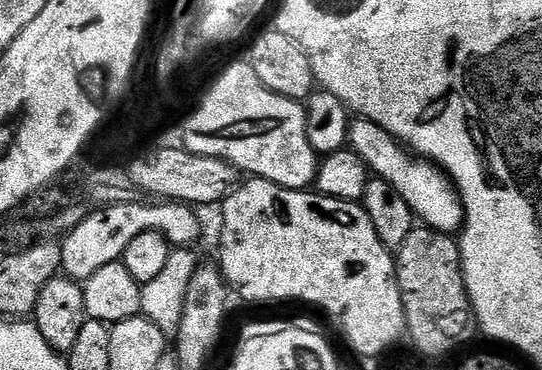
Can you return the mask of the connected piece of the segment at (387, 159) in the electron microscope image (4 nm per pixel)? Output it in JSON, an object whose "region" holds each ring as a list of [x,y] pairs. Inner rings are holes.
{"region":[[[353,120],[352,130],[348,133],[348,145],[368,164],[369,170],[379,180],[390,183],[394,191],[398,191],[402,199],[410,203],[413,213],[427,228],[455,234],[463,226],[464,204],[452,184],[452,178],[439,165],[427,159],[417,159],[394,135],[390,135],[390,131],[373,121]]]}

